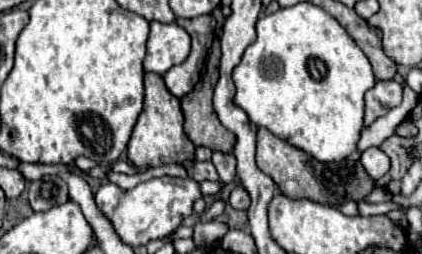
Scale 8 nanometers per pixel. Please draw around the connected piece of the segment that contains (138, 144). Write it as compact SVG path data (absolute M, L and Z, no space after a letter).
M144 74L144 110L138 116L138 122L132 130L130 142L128 142L128 160L138 168L150 168L150 166L164 166L164 164L182 164L186 160L194 158L194 144L184 134L184 116L180 110L180 100L174 98L166 86L162 76L158 74Z

